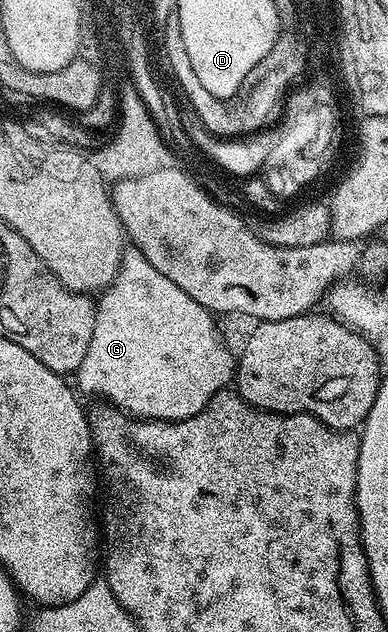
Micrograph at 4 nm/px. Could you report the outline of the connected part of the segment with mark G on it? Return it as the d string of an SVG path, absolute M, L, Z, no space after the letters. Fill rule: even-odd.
M136 249L123 254L117 277L101 294L96 306L96 329L92 329L88 353L84 353L84 361L80 361L76 372L76 387L83 396L103 395L111 408L139 421L179 423L196 417L199 408L210 406L215 393L225 392L229 383L231 386L236 375L236 355L222 344L215 316L204 305L192 301L180 285L168 281L164 273L156 273Z

